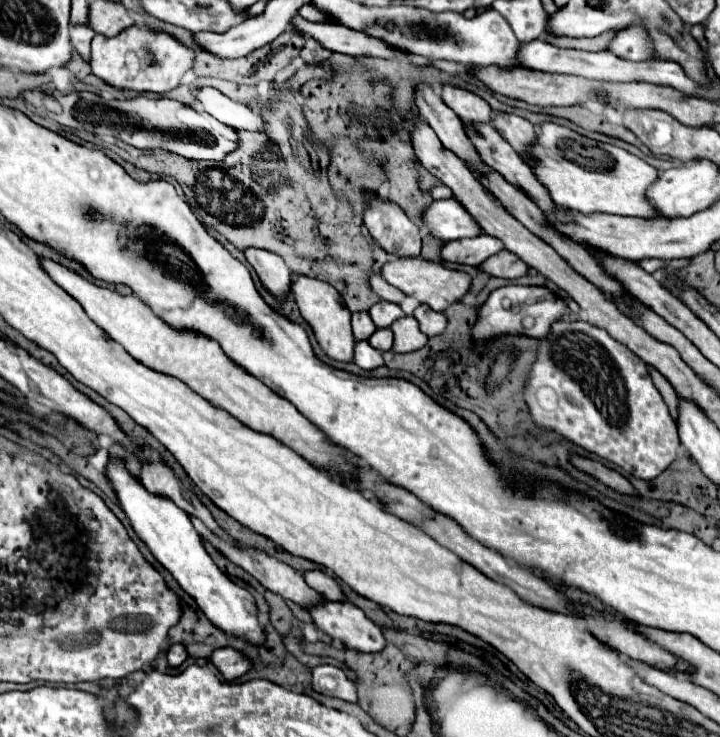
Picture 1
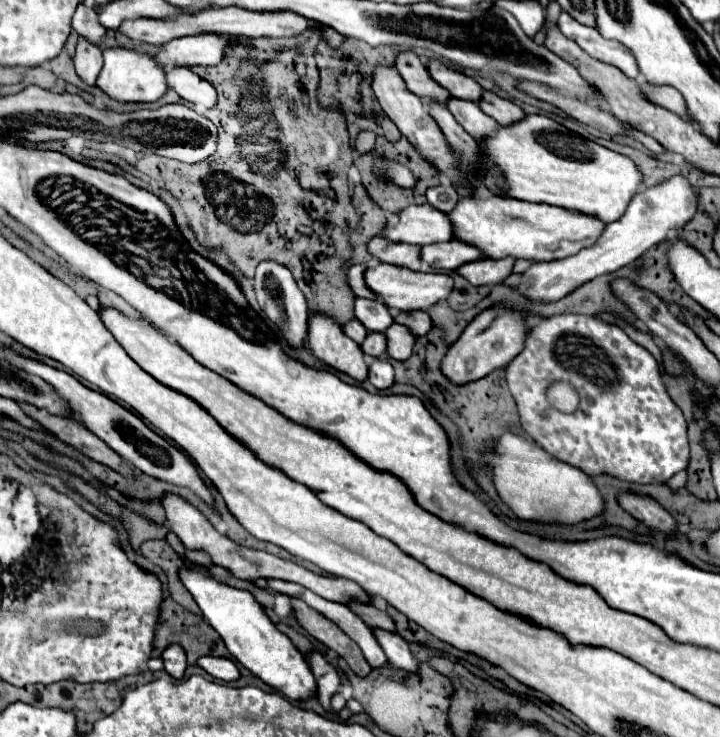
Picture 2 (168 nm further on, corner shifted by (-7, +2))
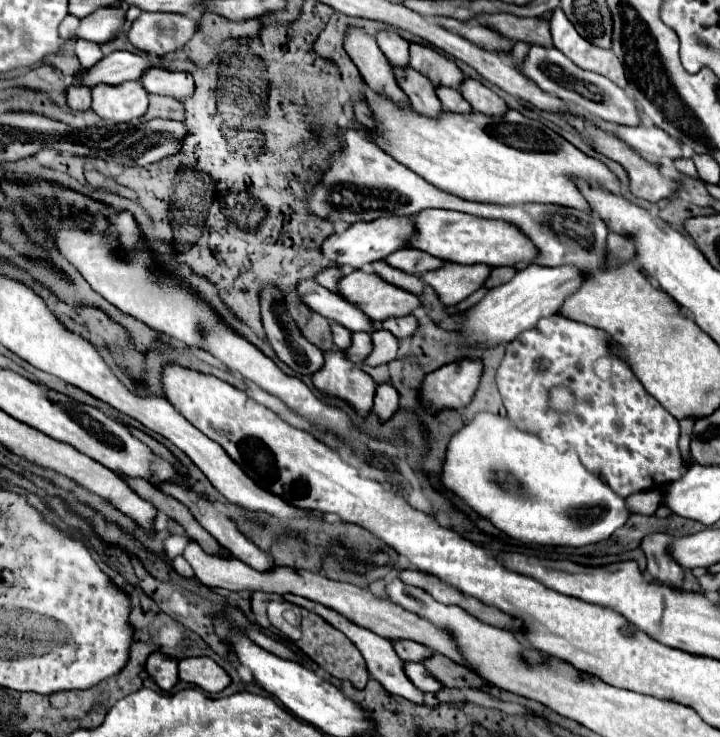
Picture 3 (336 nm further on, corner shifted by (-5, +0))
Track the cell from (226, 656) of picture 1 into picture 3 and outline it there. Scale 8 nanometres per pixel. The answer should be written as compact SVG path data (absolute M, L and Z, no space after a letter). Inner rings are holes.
M188 657L178 663L180 681L200 687L208 693L220 693L230 685L228 673L210 657Z

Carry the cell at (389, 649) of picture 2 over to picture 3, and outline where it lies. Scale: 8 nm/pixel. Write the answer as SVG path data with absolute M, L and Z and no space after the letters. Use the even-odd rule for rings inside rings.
M404 663L408 679L424 693L438 693L442 689L442 683L432 677L432 673L422 663Z

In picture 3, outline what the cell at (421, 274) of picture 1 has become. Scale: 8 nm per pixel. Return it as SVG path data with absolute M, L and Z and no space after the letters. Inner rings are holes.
M352 271L344 275L338 281L336 293L344 297L346 301L358 305L358 309L370 319L370 321L384 321L388 317L404 317L410 315L416 307L420 307L420 299L416 295L410 295L406 291L398 291L398 287L390 287L384 279L378 279L374 273L364 273L364 271Z

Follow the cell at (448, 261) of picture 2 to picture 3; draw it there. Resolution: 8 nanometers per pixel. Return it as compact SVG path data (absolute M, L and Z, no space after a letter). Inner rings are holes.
M400 249L394 251L392 255L384 257L384 261L400 271L406 271L410 275L424 275L426 271L434 271L438 267L444 265L444 261L440 259L432 259L432 255L426 255L422 251L414 251L414 249Z

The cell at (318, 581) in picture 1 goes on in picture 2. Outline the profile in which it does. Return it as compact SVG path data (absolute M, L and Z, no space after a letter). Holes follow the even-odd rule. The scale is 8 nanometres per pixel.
M352 599L352 603L348 605L352 609L352 613L360 615L370 627L382 627L386 631L396 631L394 621L388 617L388 613L380 611L378 607L374 607L372 603L362 603L358 599Z

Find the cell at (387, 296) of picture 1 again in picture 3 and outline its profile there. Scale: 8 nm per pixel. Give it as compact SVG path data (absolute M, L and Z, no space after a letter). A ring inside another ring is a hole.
M324 267L322 271L318 271L318 275L314 277L314 281L320 283L322 287L334 291L334 283L338 283L338 279L342 279L342 275L344 275L344 273L342 273L342 269L338 269L338 267Z

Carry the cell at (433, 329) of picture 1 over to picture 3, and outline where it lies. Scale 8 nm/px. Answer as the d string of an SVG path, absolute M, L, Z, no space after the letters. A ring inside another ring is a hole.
M406 315L406 317L390 317L382 323L382 327L386 331L390 331L396 339L406 339L414 333L414 329L418 327L418 321L414 315Z

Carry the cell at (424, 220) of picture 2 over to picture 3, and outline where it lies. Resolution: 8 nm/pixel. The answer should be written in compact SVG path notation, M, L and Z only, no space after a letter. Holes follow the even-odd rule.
M386 217L378 221L368 221L368 223L354 223L340 233L332 233L320 245L320 251L328 261L336 263L338 267L362 269L368 263L384 259L386 255L398 249L404 249L410 235L412 235L412 217Z

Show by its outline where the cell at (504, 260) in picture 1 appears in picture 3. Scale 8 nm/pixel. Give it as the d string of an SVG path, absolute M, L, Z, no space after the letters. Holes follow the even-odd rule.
M444 263L442 267L422 275L422 281L436 291L436 295L446 307L450 307L472 295L476 289L480 289L488 275L488 265Z

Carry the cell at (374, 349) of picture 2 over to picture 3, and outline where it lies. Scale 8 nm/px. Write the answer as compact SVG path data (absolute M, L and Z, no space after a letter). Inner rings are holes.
M352 333L352 345L344 351L344 355L352 361L352 363L362 363L366 359L366 355L370 353L370 333Z

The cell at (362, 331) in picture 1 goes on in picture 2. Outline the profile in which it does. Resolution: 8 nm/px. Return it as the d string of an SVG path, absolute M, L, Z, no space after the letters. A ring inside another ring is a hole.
M352 319L352 321L348 321L348 323L344 325L344 333L360 345L360 343L364 341L364 337L368 335L368 329L366 329L358 319Z

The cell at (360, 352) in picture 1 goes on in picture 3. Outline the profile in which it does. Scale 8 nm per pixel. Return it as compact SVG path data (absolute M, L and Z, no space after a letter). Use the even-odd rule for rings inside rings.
M390 383L378 385L376 389L376 397L374 397L374 413L378 415L378 419L384 423L388 421L398 409L398 395L394 393L394 387L390 387Z

